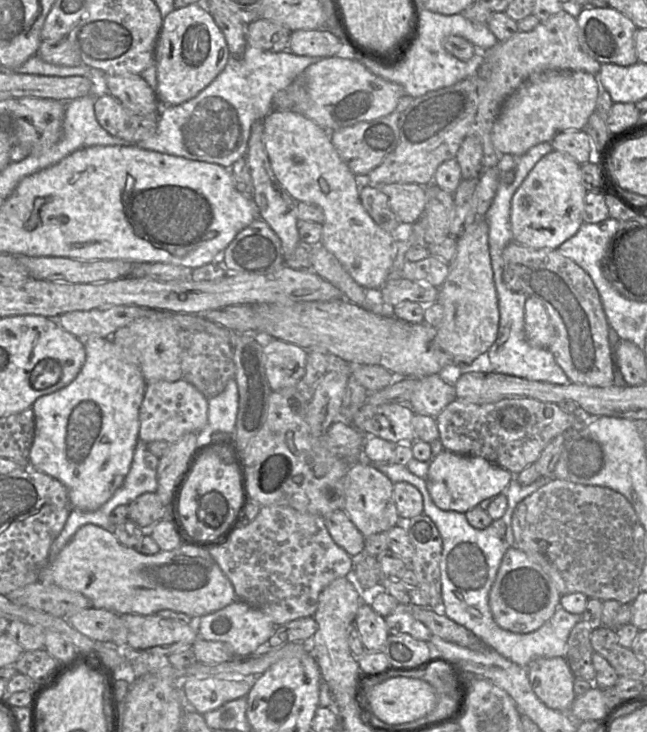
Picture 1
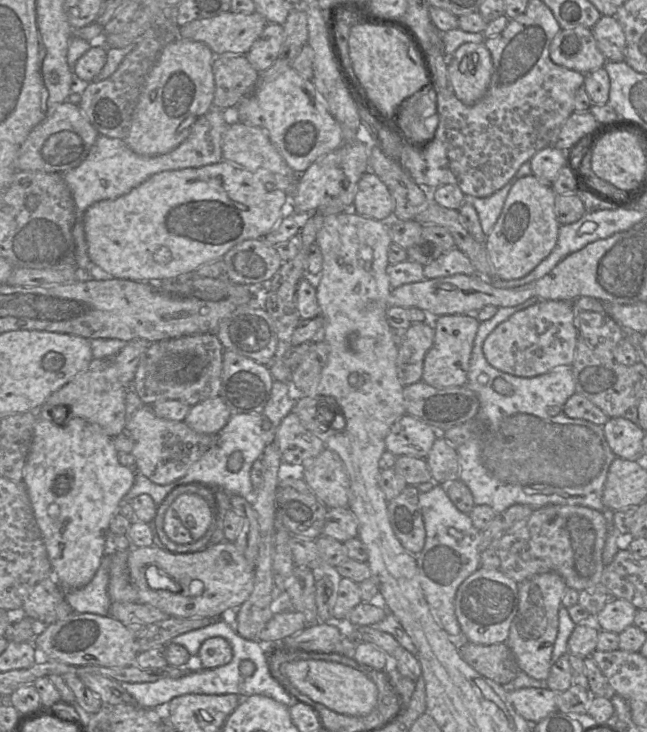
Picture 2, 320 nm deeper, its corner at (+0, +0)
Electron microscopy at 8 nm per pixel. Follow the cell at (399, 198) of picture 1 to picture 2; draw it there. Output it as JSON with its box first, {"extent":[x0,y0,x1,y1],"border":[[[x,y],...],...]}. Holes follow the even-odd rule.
{"extent":[350,170,395,222],"border":[[[368,170],[358,182],[358,190],[350,211],[382,222],[393,218],[395,201],[386,184]]]}

